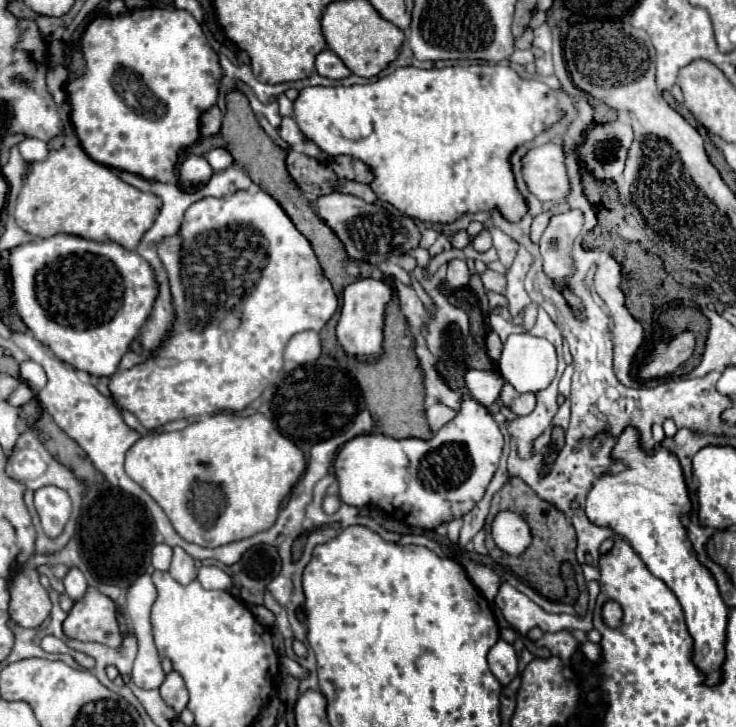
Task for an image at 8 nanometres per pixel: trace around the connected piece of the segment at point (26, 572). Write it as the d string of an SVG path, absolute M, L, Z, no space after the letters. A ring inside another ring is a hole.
M20 567L10 581L10 619L20 627L38 627L50 615L52 601L38 577L36 569Z

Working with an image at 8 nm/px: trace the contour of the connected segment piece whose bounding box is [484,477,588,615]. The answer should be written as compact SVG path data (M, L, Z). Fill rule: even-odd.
M510 477L504 487L494 495L492 499L492 507L490 507L490 513L486 517L486 547L488 547L488 553L490 557L510 569L514 575L518 575L520 579L528 581L540 595L544 595L546 599L552 599L552 601L560 601L564 599L566 595L566 585L564 585L564 579L562 579L562 565L570 565L572 573L574 573L574 579L576 579L576 585L578 585L578 599L574 603L576 607L576 613L578 615L584 615L586 613L586 607L588 607L588 589L586 589L586 581L582 577L582 569L576 561L576 555L574 555L574 549L576 549L576 533L572 529L572 523L568 523L568 519L564 517L564 513L560 509L556 509L552 503L540 499L528 485L524 485L524 481L520 481L518 477ZM502 509L510 509L510 511L516 511L520 513L528 523L530 523L530 529L532 529L532 545L518 557L512 557L504 551L500 551L494 541L490 539L490 523L492 523L492 517L502 511Z

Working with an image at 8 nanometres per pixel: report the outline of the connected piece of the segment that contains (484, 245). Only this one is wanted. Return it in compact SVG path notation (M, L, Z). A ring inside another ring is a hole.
M484 229L480 235L476 235L476 239L472 241L472 247L478 251L478 253L484 253L492 247L492 239L490 239L490 233Z

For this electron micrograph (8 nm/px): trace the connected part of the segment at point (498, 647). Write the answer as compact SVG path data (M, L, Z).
M498 639L496 645L488 653L488 665L490 665L490 671L494 673L494 677L502 685L508 685L514 679L514 675L518 673L518 657L516 657L514 647L510 643L506 643L504 639Z

